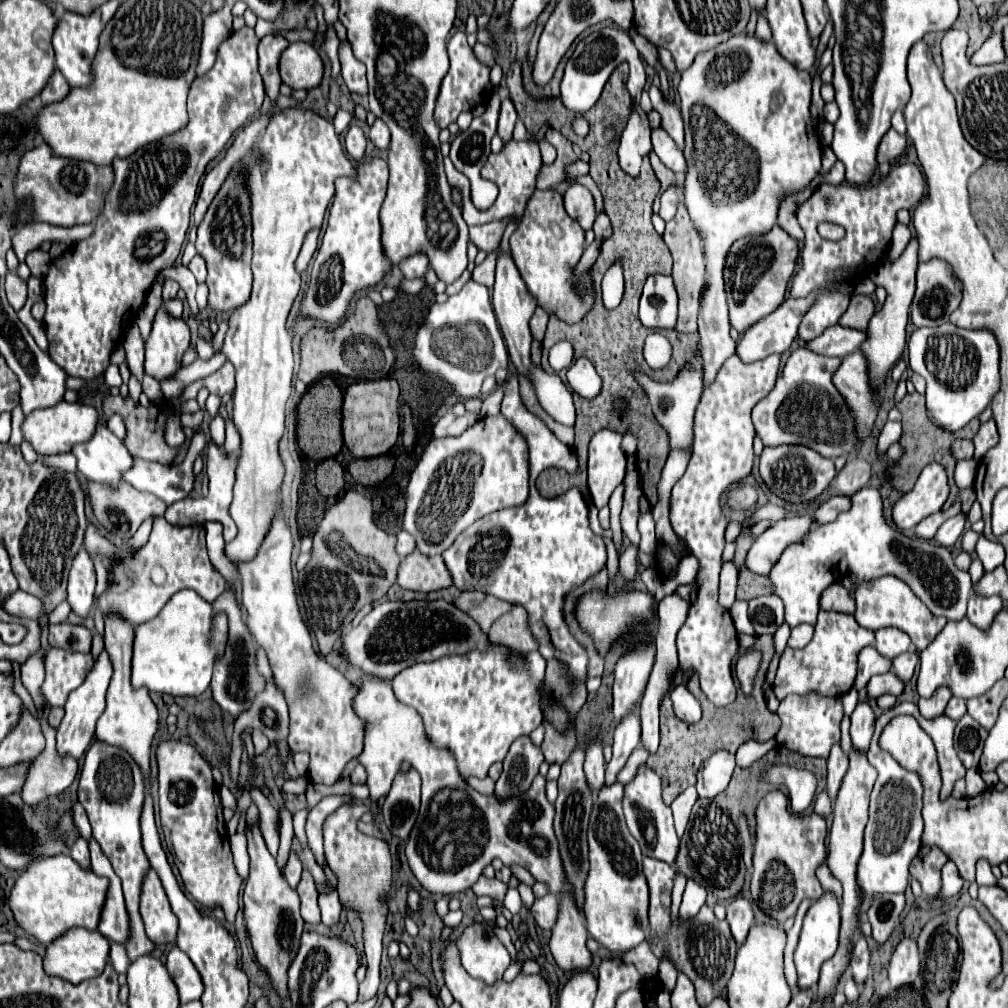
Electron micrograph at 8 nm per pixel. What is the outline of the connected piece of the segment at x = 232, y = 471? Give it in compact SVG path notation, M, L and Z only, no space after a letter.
M208 440L206 448L204 448L204 462L206 462L208 478L210 478L210 494L202 500L188 498L188 500L180 500L176 504L170 504L166 510L166 520L172 526L190 526L190 524L198 524L198 522L218 520L224 524L224 540L232 542L236 538L238 528L236 528L232 516L228 516L228 508L232 504L232 488L234 488L234 480L236 480L236 460L238 460L238 454L228 454L214 440Z

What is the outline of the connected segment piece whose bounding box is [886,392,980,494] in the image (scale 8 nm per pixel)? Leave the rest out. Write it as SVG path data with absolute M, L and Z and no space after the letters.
M906 394L906 398L902 402L898 402L896 406L902 414L902 426L904 426L904 434L902 438L898 440L904 448L904 454L900 456L900 460L896 460L892 466L888 466L888 480L890 480L890 486L902 494L910 492L920 476L920 470L930 464L930 462L940 462L946 472L948 472L948 478L952 482L954 478L954 468L956 468L956 458L952 456L950 448L952 448L952 442L958 440L958 438L974 438L974 434L978 432L978 426L980 426L980 420L972 420L966 428L962 428L960 432L948 432L948 430L942 430L938 426L934 426L928 416L926 416L926 404L924 404L924 396L922 394Z

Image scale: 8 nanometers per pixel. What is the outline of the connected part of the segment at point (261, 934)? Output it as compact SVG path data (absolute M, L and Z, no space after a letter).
M260 820L254 826L246 826L244 834L248 838L248 854L250 854L250 876L244 884L244 920L246 928L252 940L252 948L256 952L256 960L260 966L266 968L272 988L280 992L280 996L286 996L286 970L290 962L294 960L304 920L300 916L300 900L296 890L292 890L286 882L286 878L280 874L276 866L276 858L268 852L262 832L260 832Z

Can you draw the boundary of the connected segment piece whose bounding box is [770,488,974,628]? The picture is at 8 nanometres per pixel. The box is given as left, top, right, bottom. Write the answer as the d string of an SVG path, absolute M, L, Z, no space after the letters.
M862 488L852 496L852 508L842 512L834 522L812 528L812 532L804 538L802 544L792 544L784 550L780 560L770 572L770 580L776 588L776 594L784 600L786 622L794 628L798 624L816 624L816 616L820 612L820 592L830 584L838 582L844 576L856 574L858 580L876 580L878 576L896 576L910 586L910 590L936 614L948 620L960 620L966 614L966 604L970 596L970 588L974 586L968 570L960 570L954 564L954 554L948 548L942 548L936 542L908 538L900 530L888 526L884 516L884 506L880 492L876 488Z

